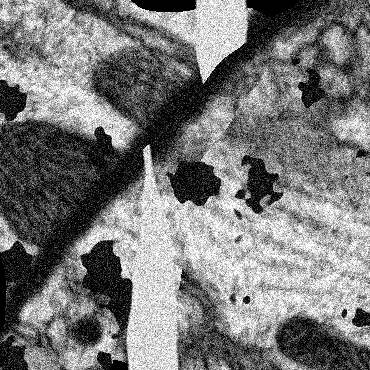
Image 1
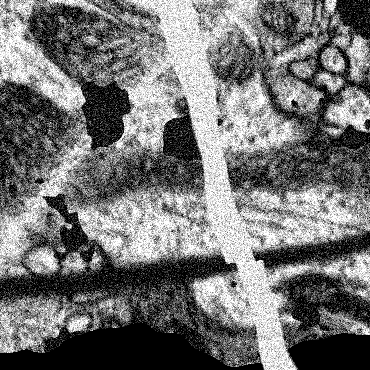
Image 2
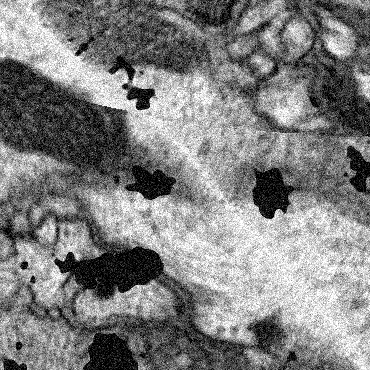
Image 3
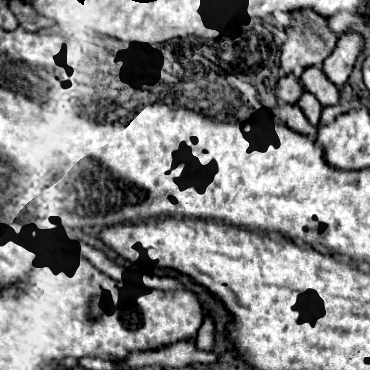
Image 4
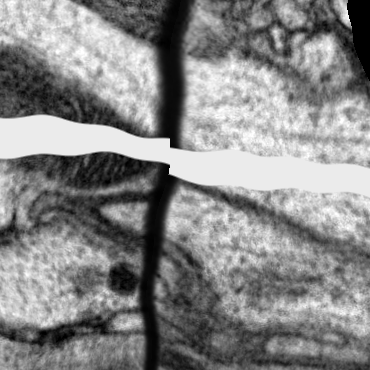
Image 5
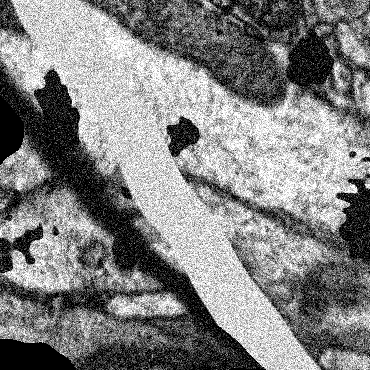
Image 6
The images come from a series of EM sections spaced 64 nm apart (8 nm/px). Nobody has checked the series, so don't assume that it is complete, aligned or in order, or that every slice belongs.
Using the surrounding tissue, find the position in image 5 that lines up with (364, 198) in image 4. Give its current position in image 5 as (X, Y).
(324, 135)

